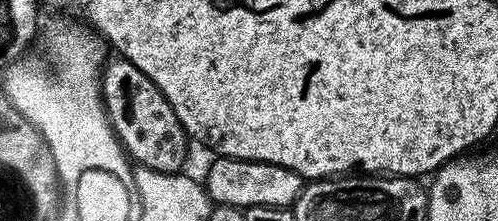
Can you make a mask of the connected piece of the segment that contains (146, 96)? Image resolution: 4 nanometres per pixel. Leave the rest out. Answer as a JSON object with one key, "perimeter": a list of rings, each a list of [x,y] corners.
{"perimeter":[[[123,56],[114,59],[113,63],[110,61],[104,67],[101,97],[118,142],[136,165],[146,166],[159,173],[178,173],[184,167],[181,165],[185,162],[185,153],[188,152],[190,143],[171,104],[165,99],[163,92],[159,92],[157,85],[146,74],[139,72],[139,68],[135,68],[135,64],[131,64]]]}

